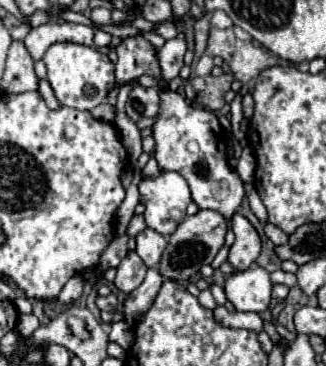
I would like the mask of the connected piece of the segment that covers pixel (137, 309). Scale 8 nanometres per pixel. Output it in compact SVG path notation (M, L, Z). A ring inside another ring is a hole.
M150 267L148 273L146 273L146 279L142 281L142 285L136 287L128 295L128 299L124 301L122 311L126 315L126 321L132 321L132 319L136 321L140 315L144 315L152 307L162 283L164 283L164 279L162 279L162 275L158 275L158 269Z

